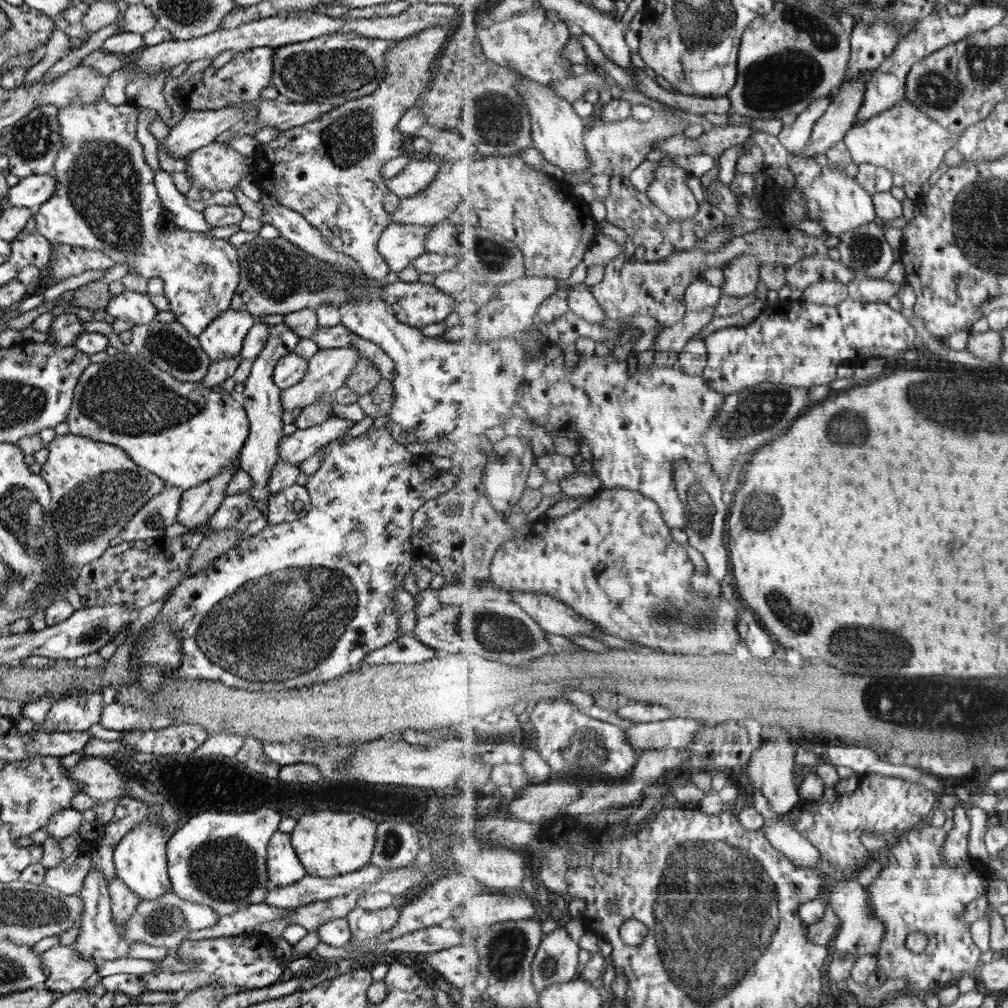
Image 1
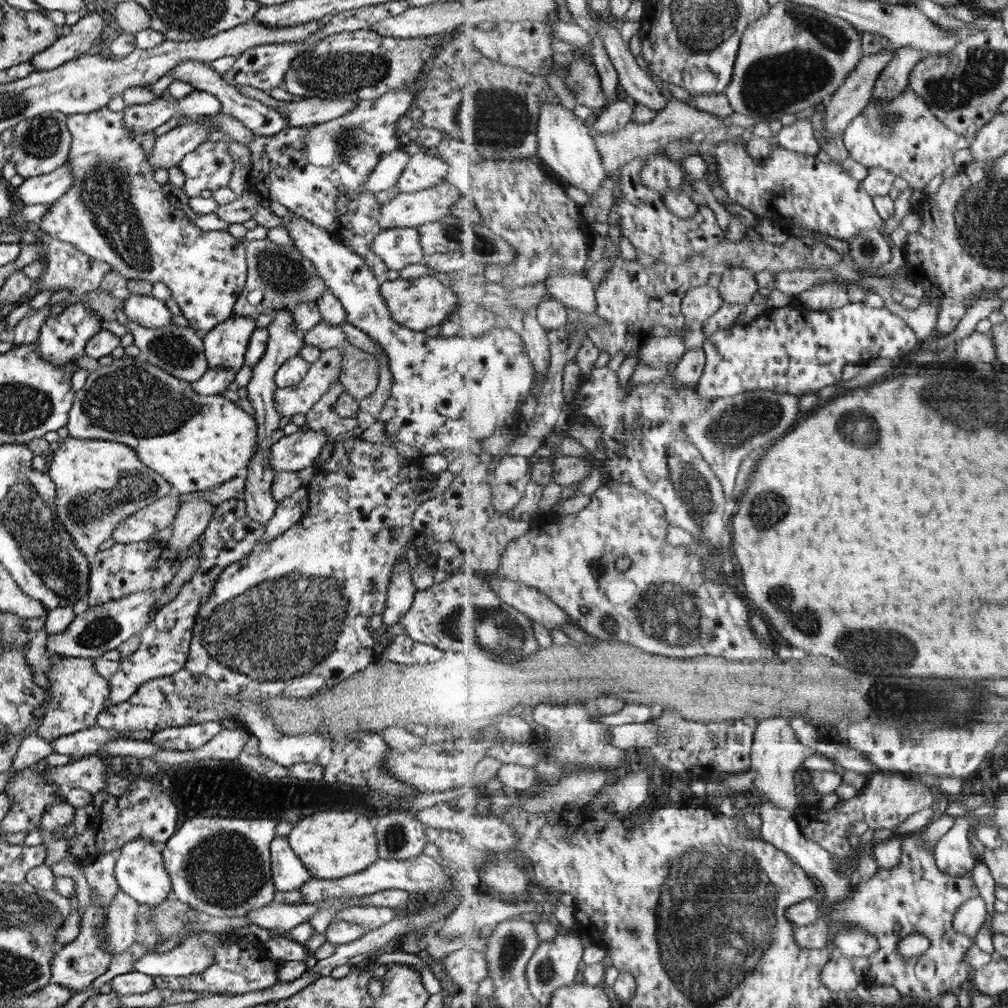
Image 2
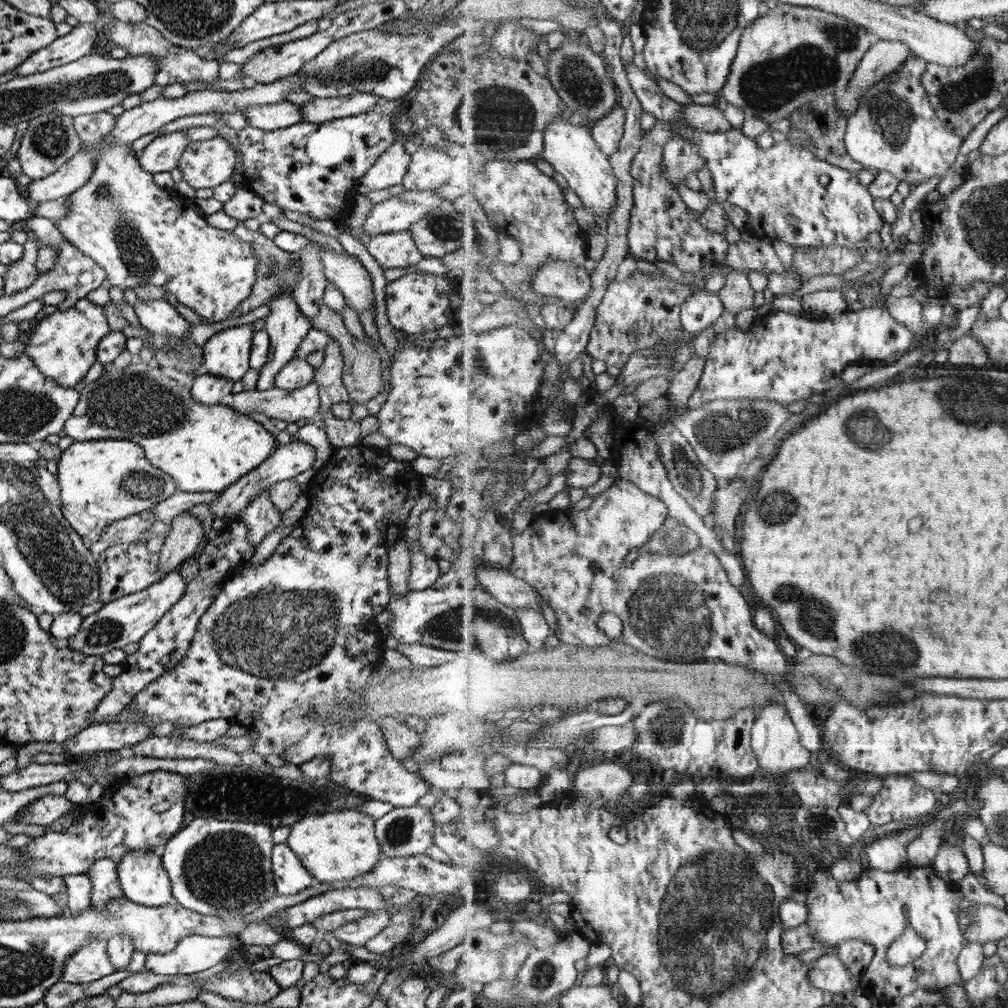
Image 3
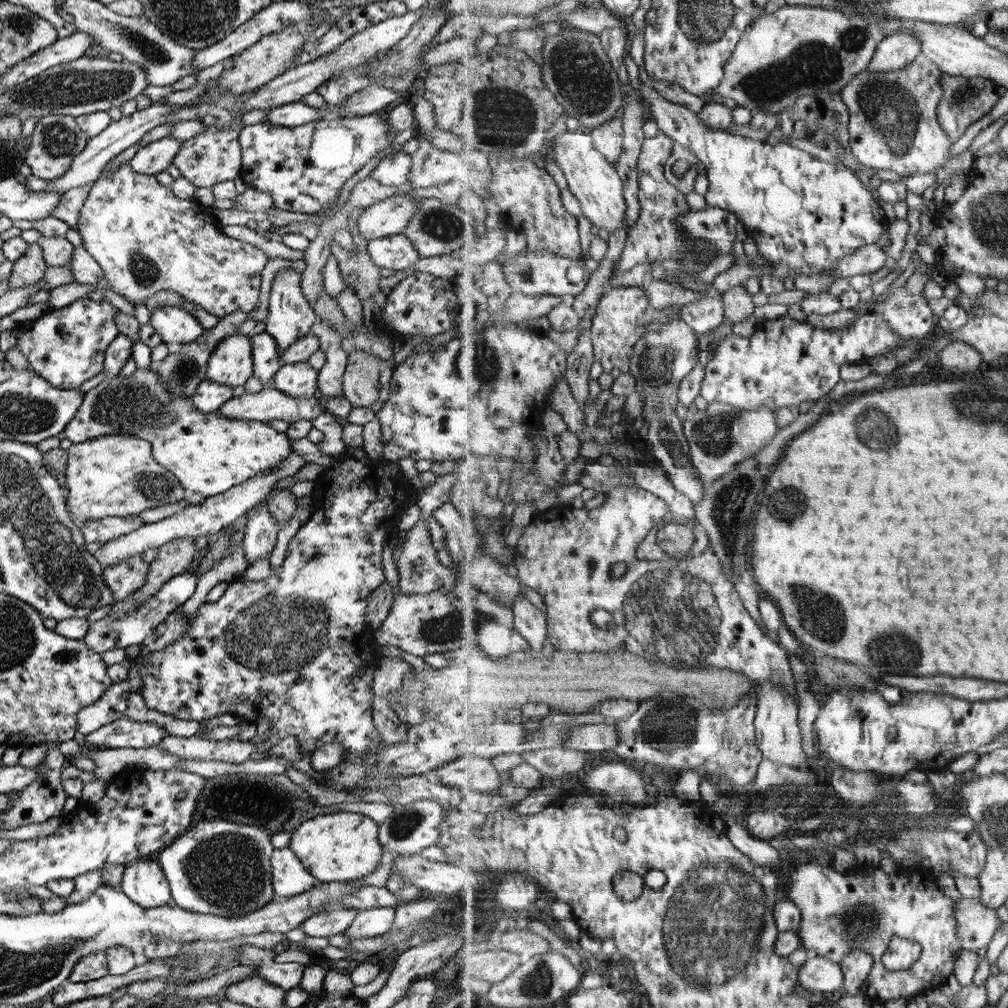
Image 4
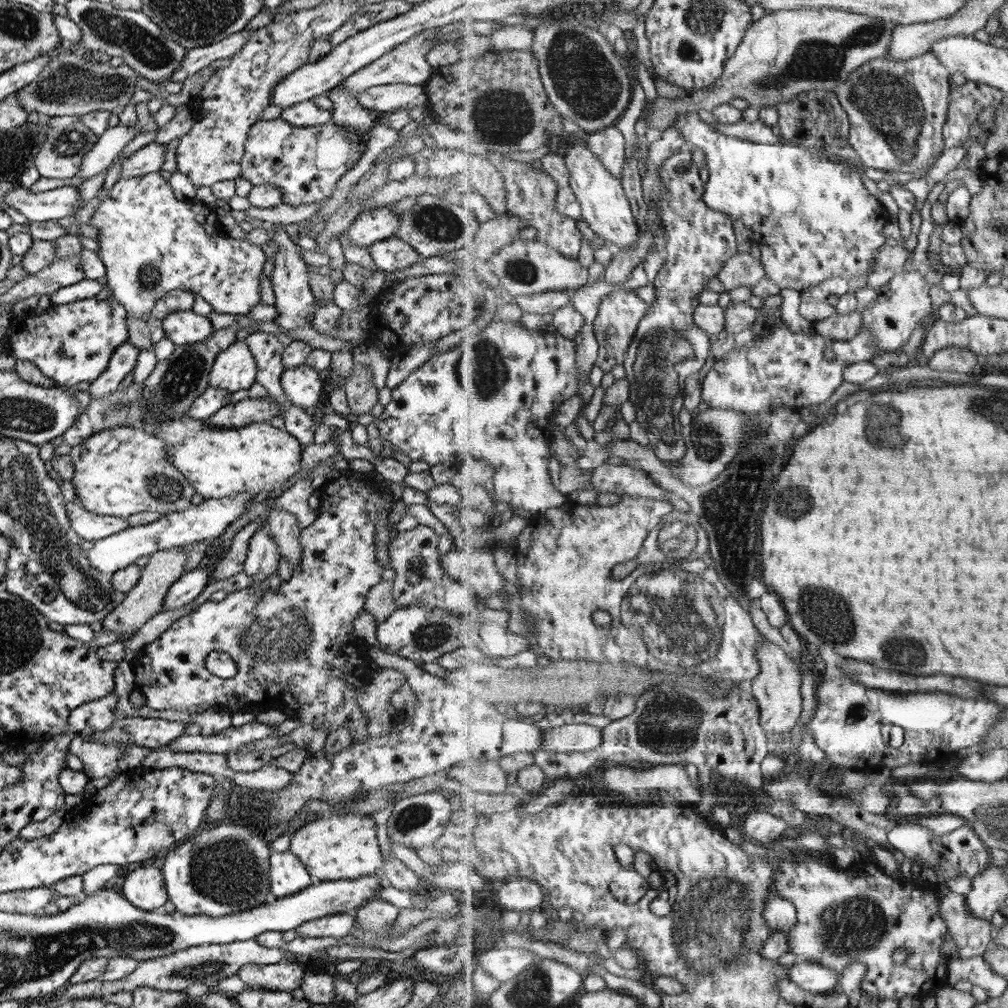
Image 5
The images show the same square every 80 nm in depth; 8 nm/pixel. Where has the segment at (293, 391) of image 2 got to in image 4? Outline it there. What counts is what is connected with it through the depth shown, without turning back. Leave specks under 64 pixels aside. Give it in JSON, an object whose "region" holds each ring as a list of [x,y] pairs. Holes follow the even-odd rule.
{"region":[[[262,387],[254,393],[243,393],[223,402],[217,410],[219,416],[230,419],[254,420],[268,423],[271,420],[312,420],[321,415],[319,402],[315,397],[300,399],[275,390]]]}

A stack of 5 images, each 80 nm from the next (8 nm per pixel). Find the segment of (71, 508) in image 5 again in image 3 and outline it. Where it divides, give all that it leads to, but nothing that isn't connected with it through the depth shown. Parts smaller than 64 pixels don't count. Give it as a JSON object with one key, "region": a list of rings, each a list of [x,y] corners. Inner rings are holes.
{"region":[[[150,509],[126,516],[108,524],[102,530],[100,540],[109,546],[134,542],[145,534],[156,521]]]}

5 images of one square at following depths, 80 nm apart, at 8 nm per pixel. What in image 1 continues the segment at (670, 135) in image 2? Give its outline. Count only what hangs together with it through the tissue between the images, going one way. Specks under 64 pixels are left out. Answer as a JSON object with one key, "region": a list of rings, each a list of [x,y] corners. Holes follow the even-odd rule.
{"region":[[[670,106],[667,109],[667,114],[662,116],[654,116],[649,121],[639,123],[633,118],[627,120],[617,120],[617,122],[599,122],[594,125],[590,125],[583,136],[583,143],[585,143],[585,149],[587,149],[587,155],[589,155],[589,161],[591,161],[590,172],[594,174],[606,174],[611,177],[612,175],[630,176],[630,174],[645,162],[647,156],[655,153],[657,146],[671,138],[671,136],[677,136],[679,132],[679,126],[675,122],[675,111],[678,112],[678,108]]]}

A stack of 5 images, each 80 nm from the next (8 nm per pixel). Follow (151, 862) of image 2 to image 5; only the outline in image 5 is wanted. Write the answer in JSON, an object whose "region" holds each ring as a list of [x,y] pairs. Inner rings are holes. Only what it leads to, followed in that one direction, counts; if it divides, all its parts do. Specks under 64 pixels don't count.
{"region":[[[148,862],[129,867],[116,885],[122,897],[136,909],[161,911],[168,899],[160,869]]]}

